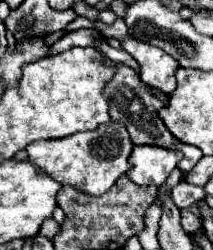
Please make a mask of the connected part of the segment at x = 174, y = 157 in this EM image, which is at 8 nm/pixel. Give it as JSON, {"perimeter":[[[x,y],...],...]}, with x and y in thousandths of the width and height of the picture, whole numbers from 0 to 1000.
{"perimeter":[[[657,580],[657,588],[629,588],[601,628],[601,652],[620,668],[592,700],[638,740],[676,740],[676,748],[761,740],[779,724],[779,708],[826,676],[845,636],[854,636],[845,604]]]}

